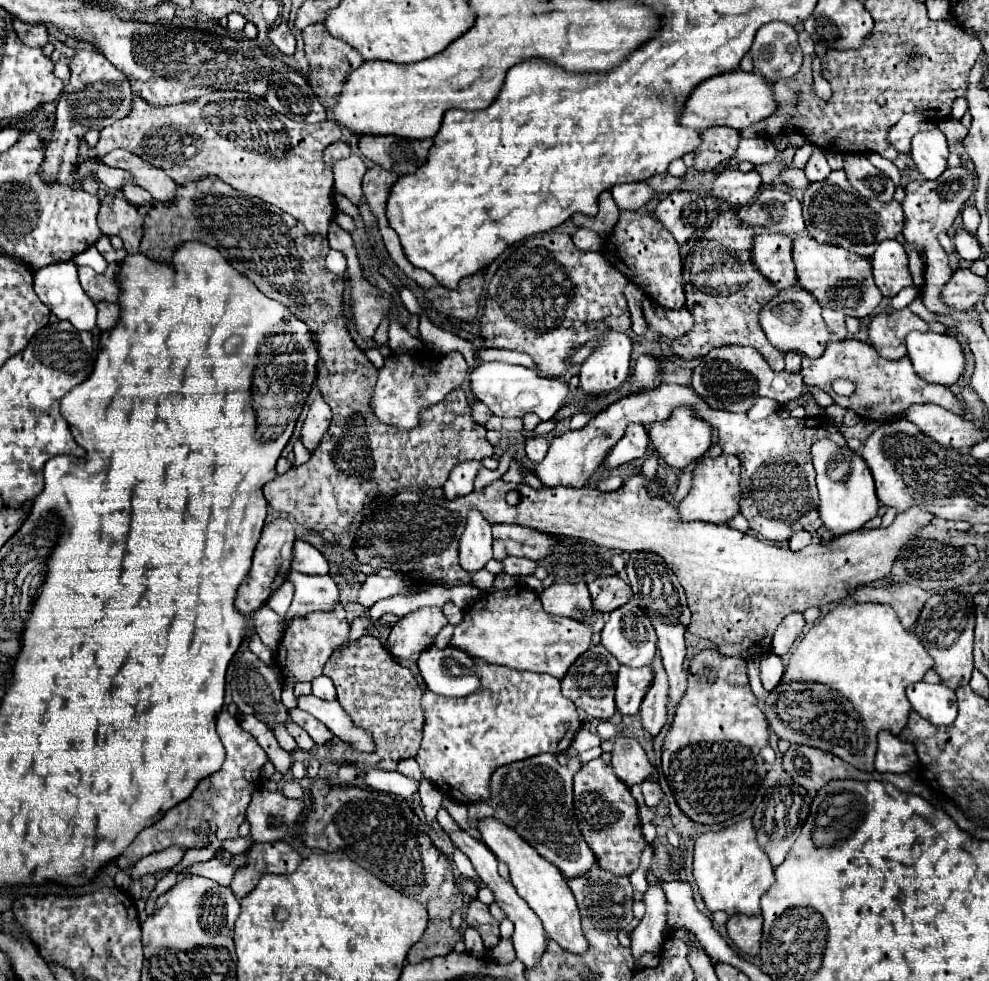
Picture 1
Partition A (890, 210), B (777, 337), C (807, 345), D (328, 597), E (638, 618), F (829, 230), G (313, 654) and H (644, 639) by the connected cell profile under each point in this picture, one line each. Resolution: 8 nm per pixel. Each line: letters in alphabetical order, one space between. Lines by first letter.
A F
B C
D
E H
G

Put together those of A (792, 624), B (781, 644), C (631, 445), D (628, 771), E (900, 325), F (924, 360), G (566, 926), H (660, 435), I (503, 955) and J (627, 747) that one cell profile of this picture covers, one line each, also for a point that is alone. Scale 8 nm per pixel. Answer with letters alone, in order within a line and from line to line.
A B
C
D J
E
F
G
H
I

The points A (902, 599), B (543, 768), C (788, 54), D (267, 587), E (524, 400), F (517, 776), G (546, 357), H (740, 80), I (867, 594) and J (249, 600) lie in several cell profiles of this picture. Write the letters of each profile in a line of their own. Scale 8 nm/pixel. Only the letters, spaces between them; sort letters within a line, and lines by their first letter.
A I
B F
C
D J
E
G
H

